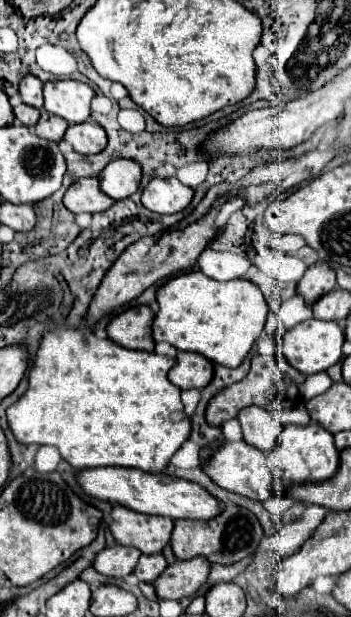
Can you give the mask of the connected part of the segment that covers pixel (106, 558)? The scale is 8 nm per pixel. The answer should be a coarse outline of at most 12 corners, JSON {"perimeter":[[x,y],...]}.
{"perimeter":[[115,544],[103,548],[93,568],[109,578],[133,572],[141,552]]}

